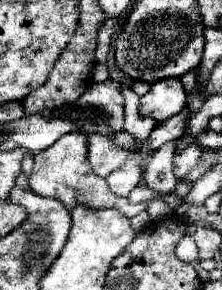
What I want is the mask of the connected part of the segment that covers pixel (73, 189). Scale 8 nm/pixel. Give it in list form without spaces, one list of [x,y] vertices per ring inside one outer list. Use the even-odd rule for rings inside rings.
[[[69,132],[67,136],[61,136],[51,148],[35,154],[35,168],[29,178],[29,186],[39,196],[49,196],[59,202],[63,202],[69,210],[75,204],[85,204],[89,208],[117,208],[127,218],[137,216],[147,208],[150,200],[133,204],[129,198],[117,196],[109,190],[107,182],[95,172],[91,172],[89,160],[87,160],[87,132]]]

